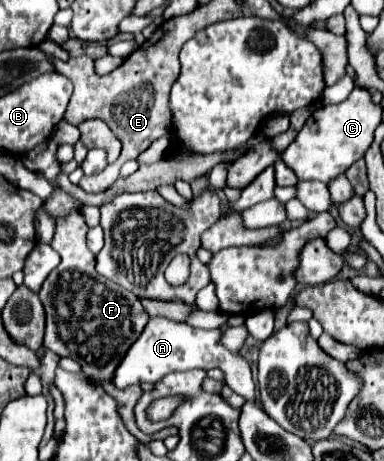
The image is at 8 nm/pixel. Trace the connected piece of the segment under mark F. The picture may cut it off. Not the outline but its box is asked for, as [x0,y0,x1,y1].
[38,211,178,443]

